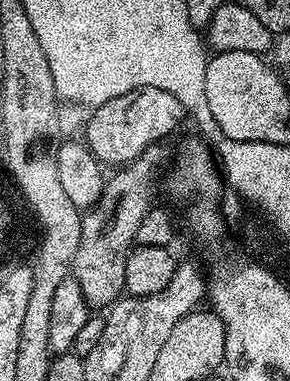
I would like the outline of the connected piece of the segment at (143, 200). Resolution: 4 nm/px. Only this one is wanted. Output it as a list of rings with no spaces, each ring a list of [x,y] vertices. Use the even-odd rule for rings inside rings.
[[[164,144],[147,146],[133,162],[119,167],[113,173],[116,175],[105,181],[100,198],[81,217],[82,236],[78,240],[78,252],[74,252],[71,277],[89,307],[111,307],[125,293],[126,260],[134,249],[138,228],[142,228],[142,216],[154,205],[156,181],[169,158],[170,150],[168,154]]]

